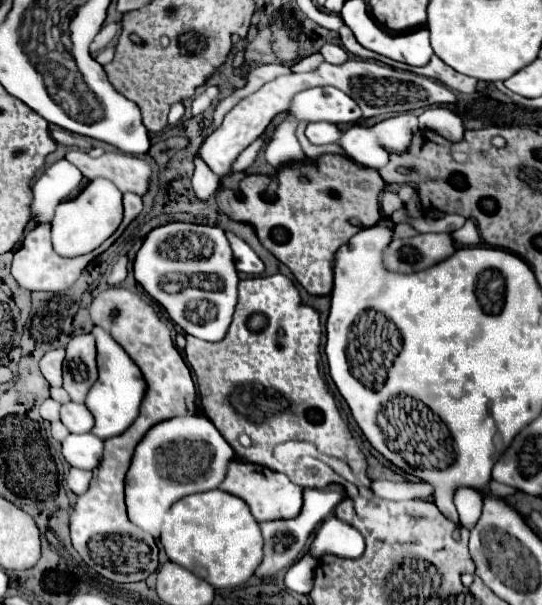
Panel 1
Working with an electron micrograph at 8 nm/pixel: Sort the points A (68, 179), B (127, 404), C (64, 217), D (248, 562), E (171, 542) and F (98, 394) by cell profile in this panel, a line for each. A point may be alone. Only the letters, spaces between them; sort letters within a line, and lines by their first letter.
A
B F
C
D E

